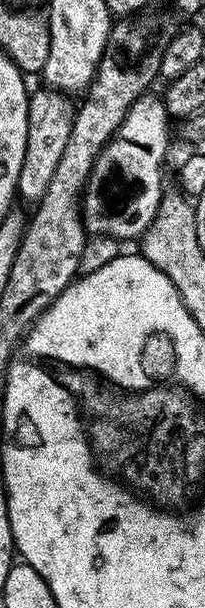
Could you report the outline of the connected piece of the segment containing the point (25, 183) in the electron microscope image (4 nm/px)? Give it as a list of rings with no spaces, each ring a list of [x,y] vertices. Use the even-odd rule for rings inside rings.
[[[48,88],[34,89],[29,95],[29,115],[27,116],[27,148],[23,152],[23,168],[19,168],[17,193],[30,204],[40,202],[51,188],[51,180],[55,177],[55,168],[59,168],[59,160],[63,157],[63,148],[67,148],[67,139],[71,137],[75,106],[66,95],[59,90]]]

